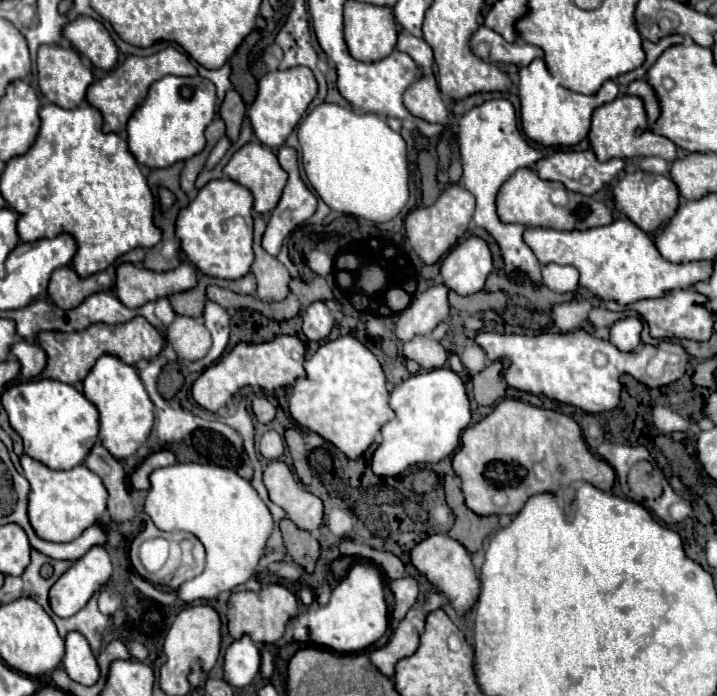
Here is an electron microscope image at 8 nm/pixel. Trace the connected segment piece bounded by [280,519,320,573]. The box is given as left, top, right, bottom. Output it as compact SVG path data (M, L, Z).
M288 519L280 521L280 529L284 535L284 545L286 545L292 561L298 563L304 571L312 573L314 565L318 561L318 555L320 555L320 543L308 531L298 529Z

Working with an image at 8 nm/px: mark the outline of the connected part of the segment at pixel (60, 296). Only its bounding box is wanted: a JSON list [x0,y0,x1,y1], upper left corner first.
[48,267,102,309]

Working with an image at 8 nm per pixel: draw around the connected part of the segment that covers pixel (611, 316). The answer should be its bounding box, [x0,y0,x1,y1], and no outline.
[590,307,630,327]

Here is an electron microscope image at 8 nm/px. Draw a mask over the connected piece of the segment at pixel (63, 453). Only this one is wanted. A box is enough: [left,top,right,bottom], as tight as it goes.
[2,381,98,469]

